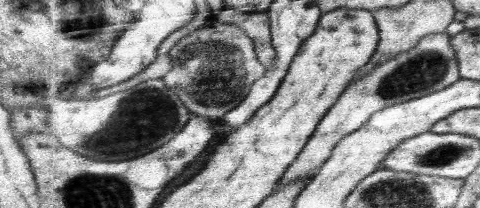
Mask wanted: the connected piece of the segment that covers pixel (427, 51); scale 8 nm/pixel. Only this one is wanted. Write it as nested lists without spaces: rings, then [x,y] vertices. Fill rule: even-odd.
[[[434,33],[424,37],[416,48],[377,66],[369,76],[353,81],[349,89],[342,94],[341,100],[325,116],[312,140],[306,145],[299,159],[288,169],[276,191],[306,177],[314,178],[333,156],[334,149],[349,134],[360,130],[377,112],[440,92],[462,79],[461,63],[458,60],[458,51],[453,45],[453,36],[448,33]]]

